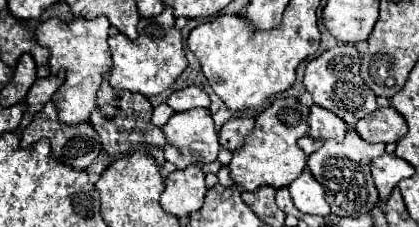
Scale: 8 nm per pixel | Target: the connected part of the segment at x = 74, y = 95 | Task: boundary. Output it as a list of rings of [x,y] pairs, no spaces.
[[[107,17],[97,19],[73,19],[73,23],[63,23],[59,19],[49,19],[39,25],[37,29],[37,41],[41,45],[47,45],[51,51],[49,67],[51,71],[59,73],[59,69],[65,69],[67,77],[65,83],[57,89],[53,95],[53,105],[57,107],[59,121],[63,125],[79,125],[79,123],[91,123],[91,113],[99,109],[97,103],[97,91],[105,79],[105,73],[111,69],[111,55],[107,47],[107,31],[109,21]]]

